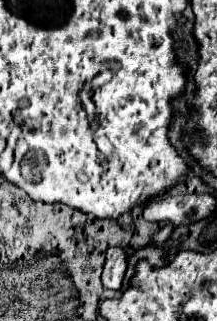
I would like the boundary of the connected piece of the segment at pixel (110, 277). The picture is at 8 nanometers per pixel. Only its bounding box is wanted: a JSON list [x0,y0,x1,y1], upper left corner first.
[103,248,127,290]

